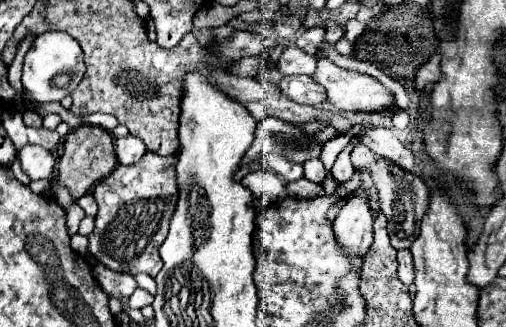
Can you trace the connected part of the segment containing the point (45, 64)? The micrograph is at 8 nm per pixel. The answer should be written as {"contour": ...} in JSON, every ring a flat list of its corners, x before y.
{"contour":[[46,31,36,37,34,45,24,57,24,67,22,67,24,95,36,103,62,101,78,87,80,79,84,77,84,71,86,71,84,51,80,43,64,31]]}

